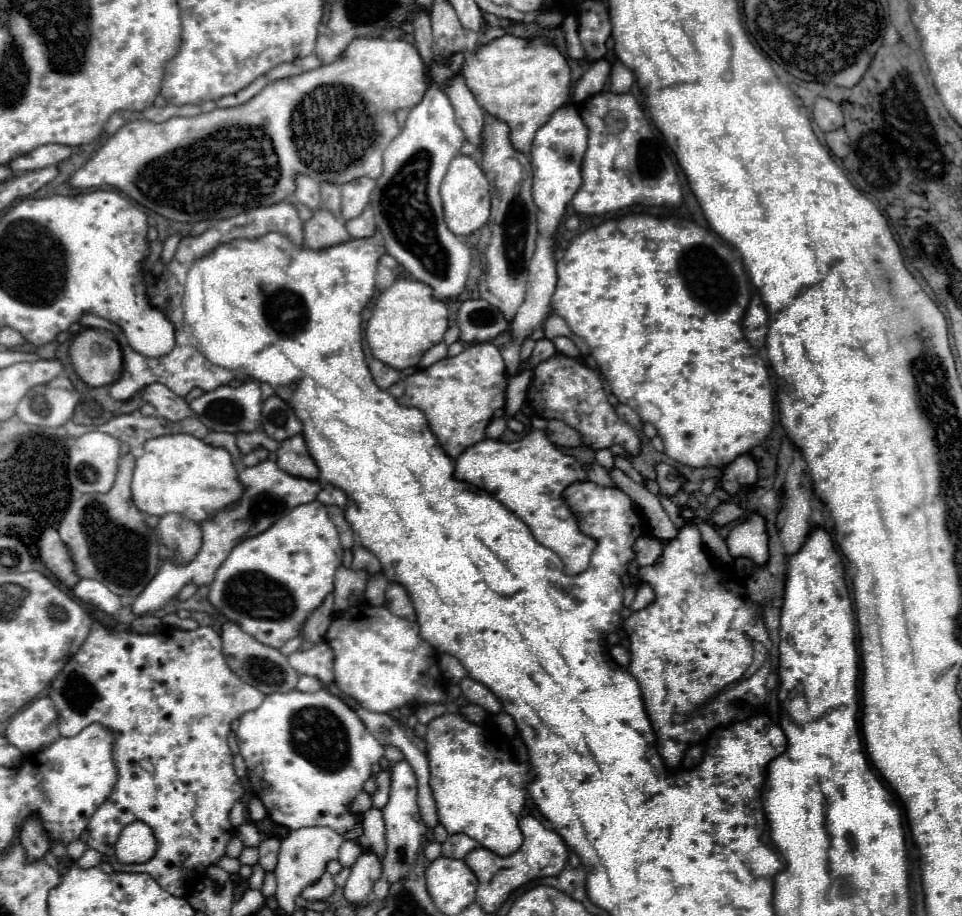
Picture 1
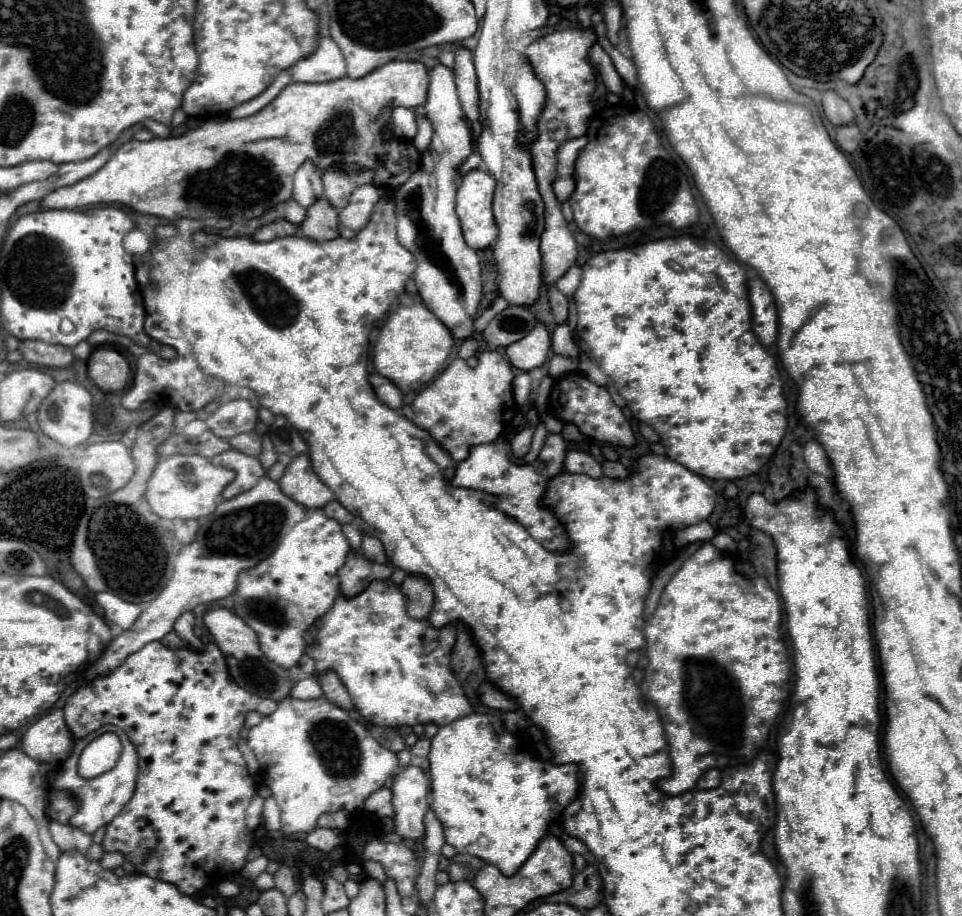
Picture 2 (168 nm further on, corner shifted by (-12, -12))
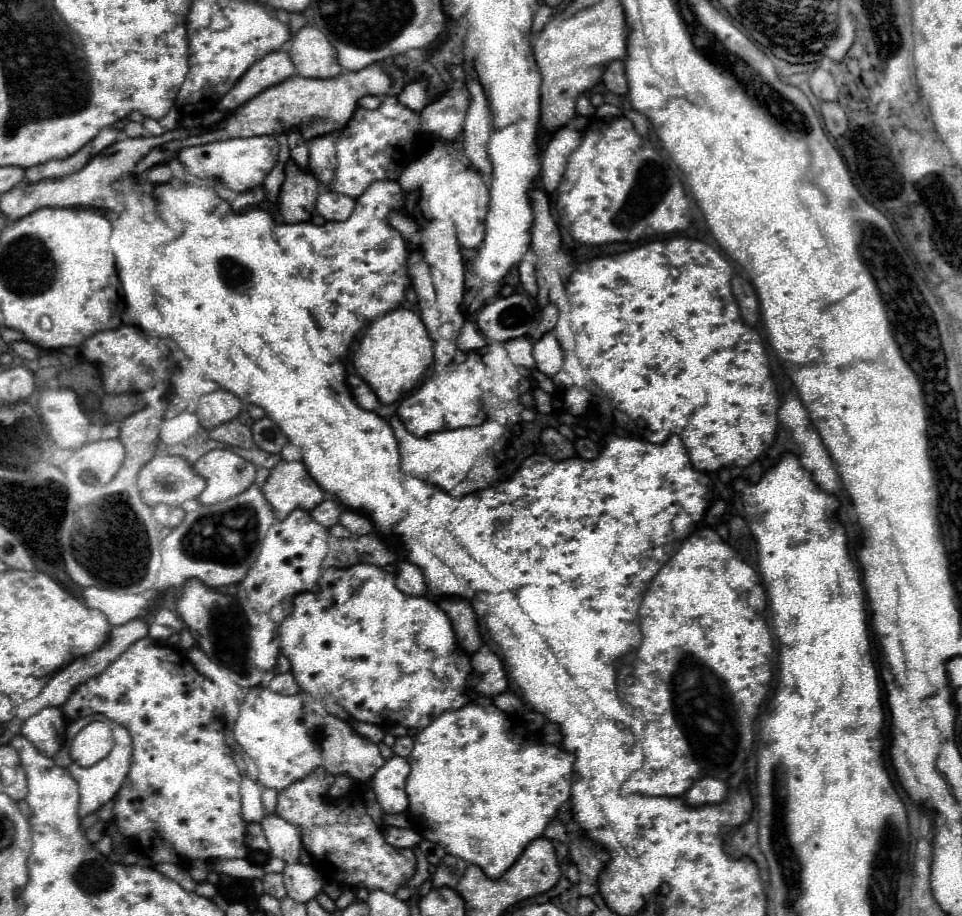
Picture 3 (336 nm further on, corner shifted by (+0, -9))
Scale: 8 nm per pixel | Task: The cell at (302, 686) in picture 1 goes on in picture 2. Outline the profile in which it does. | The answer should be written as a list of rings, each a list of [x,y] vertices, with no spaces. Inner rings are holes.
[[[308,676],[308,678],[298,680],[298,682],[292,686],[290,696],[292,696],[292,698],[298,698],[298,700],[320,698],[320,696],[322,696],[322,688],[320,688],[320,684],[318,684],[318,680],[316,680],[314,676]]]

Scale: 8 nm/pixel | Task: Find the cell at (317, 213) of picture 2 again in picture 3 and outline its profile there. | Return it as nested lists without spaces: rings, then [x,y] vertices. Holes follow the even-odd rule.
[[[292,161],[286,165],[286,181],[280,191],[278,207],[286,223],[310,221],[318,199],[318,179],[310,171],[300,171]]]

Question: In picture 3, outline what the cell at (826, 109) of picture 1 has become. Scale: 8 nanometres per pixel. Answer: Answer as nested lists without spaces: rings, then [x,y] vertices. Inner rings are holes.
[[[816,69],[810,75],[810,89],[820,101],[838,101],[838,89],[834,85],[834,79],[824,69]]]

